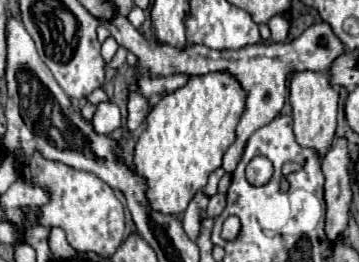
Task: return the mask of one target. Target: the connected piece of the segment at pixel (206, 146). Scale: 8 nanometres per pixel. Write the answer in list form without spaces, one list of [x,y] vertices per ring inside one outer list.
[[[225,72],[191,76],[189,84],[165,94],[145,118],[135,144],[133,170],[145,178],[145,198],[151,210],[179,216],[191,198],[205,188],[207,178],[221,166],[221,158],[235,140],[235,126],[245,108],[245,92]]]

